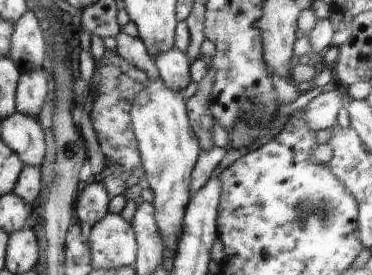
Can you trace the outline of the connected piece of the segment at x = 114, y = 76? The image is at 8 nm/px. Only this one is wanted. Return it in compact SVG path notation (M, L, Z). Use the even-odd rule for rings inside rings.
M106 50L102 61L95 62L95 74L90 85L90 91L96 90L91 120L100 148L108 159L104 171L95 175L95 181L106 189L108 196L112 199L122 196L126 189L138 184L141 178L145 177L136 133L133 131L132 108L134 99L148 86L150 80L144 71L123 59L115 51Z

